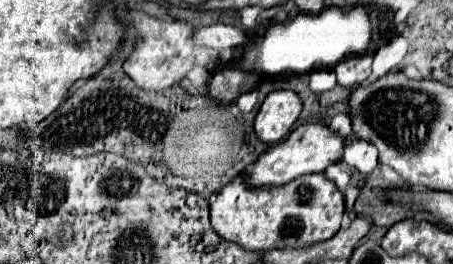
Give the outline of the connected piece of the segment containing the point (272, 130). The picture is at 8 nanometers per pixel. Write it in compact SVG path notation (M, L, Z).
M275 90L271 92L255 118L255 134L265 144L277 144L283 140L297 116L303 110L301 98L293 90Z

